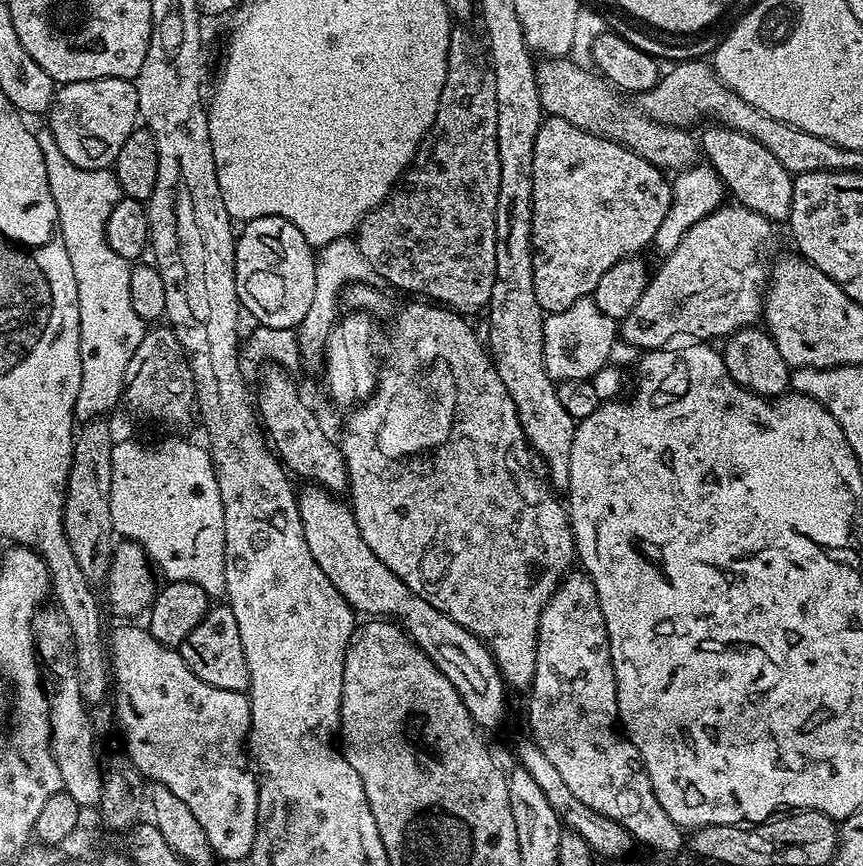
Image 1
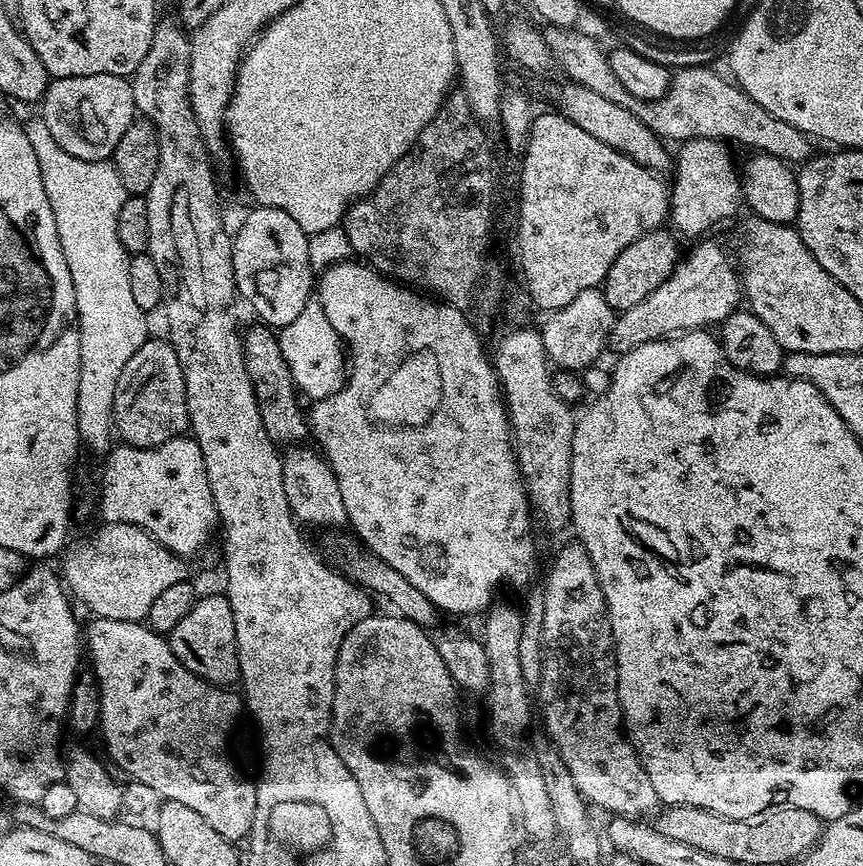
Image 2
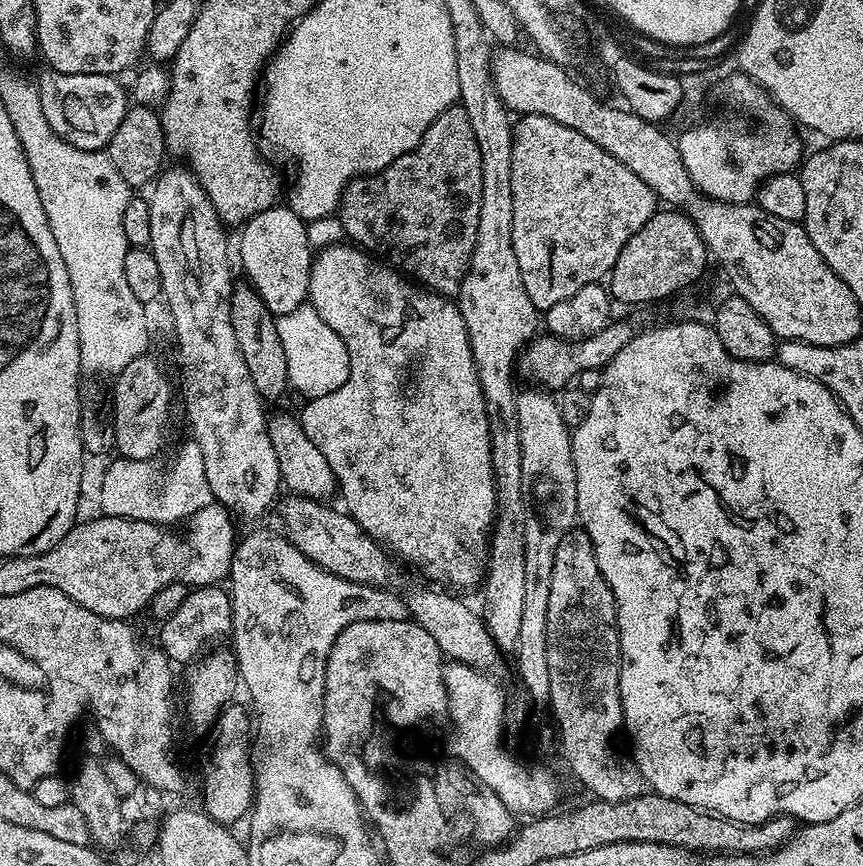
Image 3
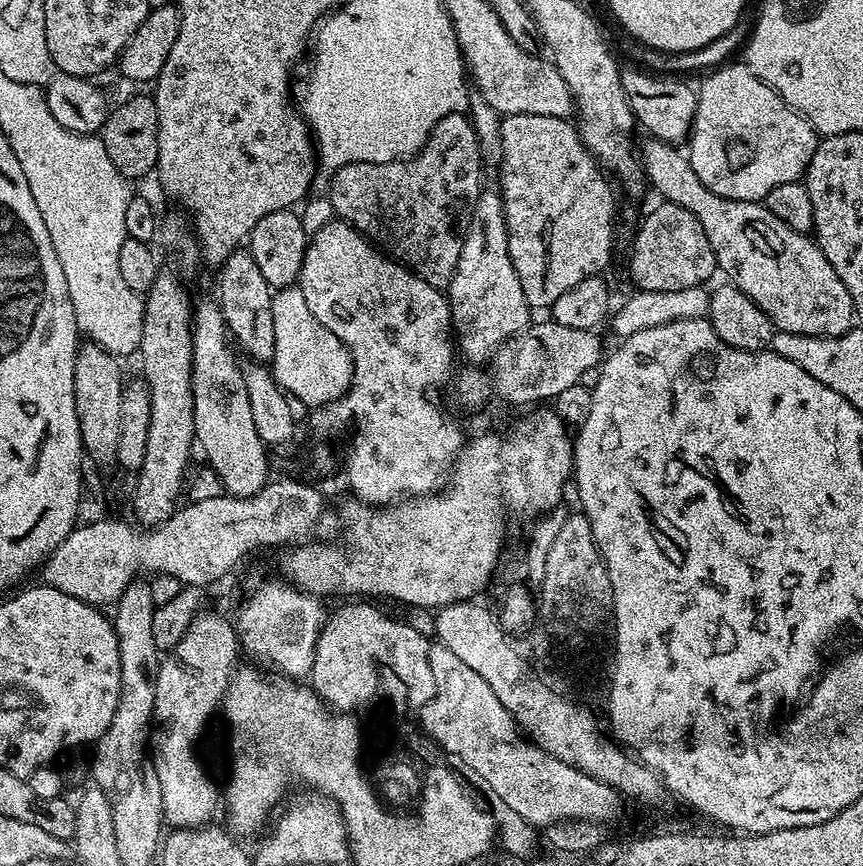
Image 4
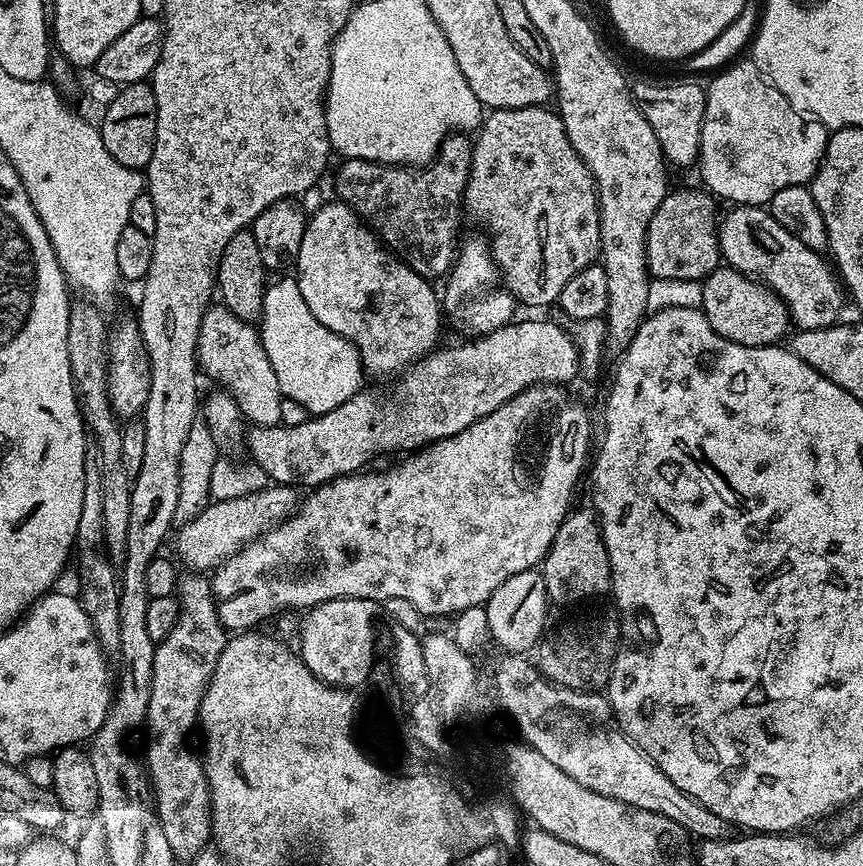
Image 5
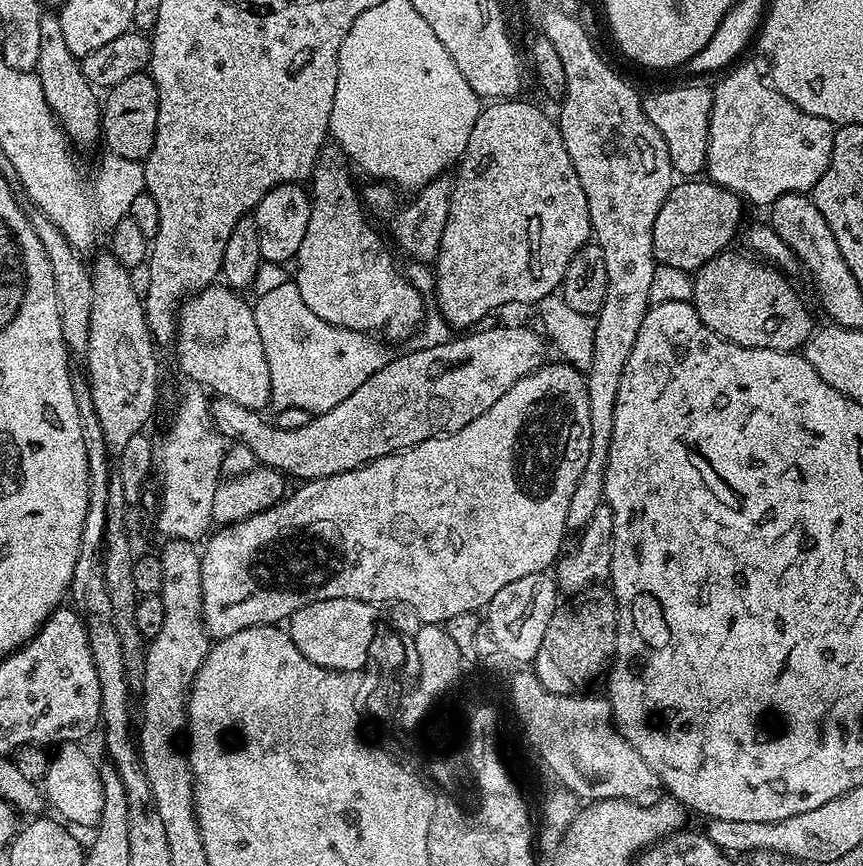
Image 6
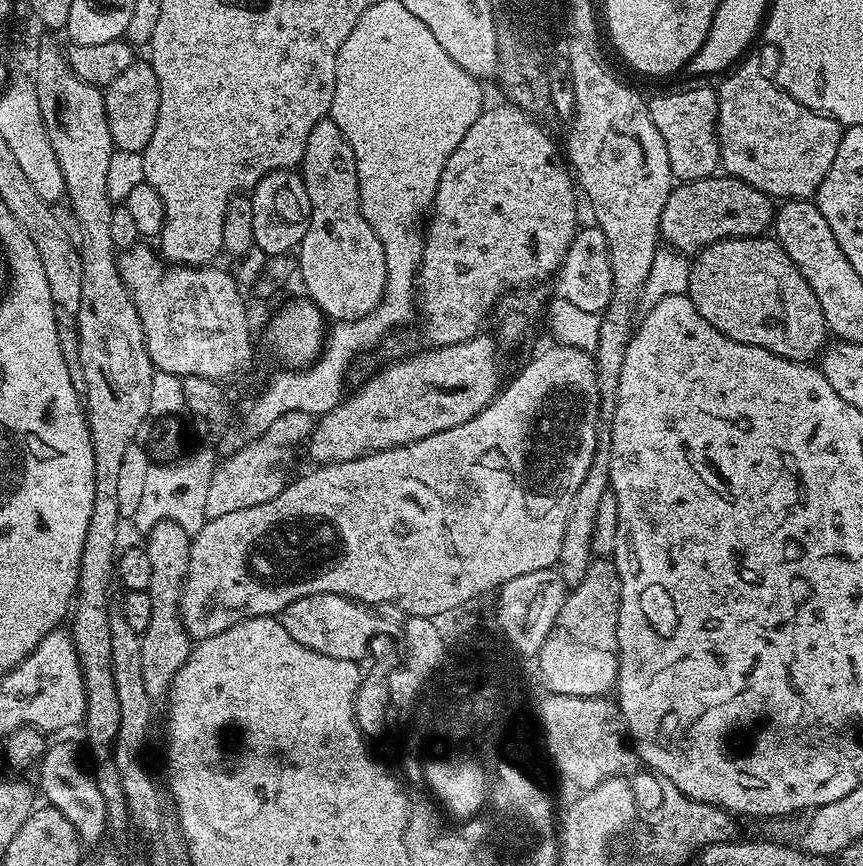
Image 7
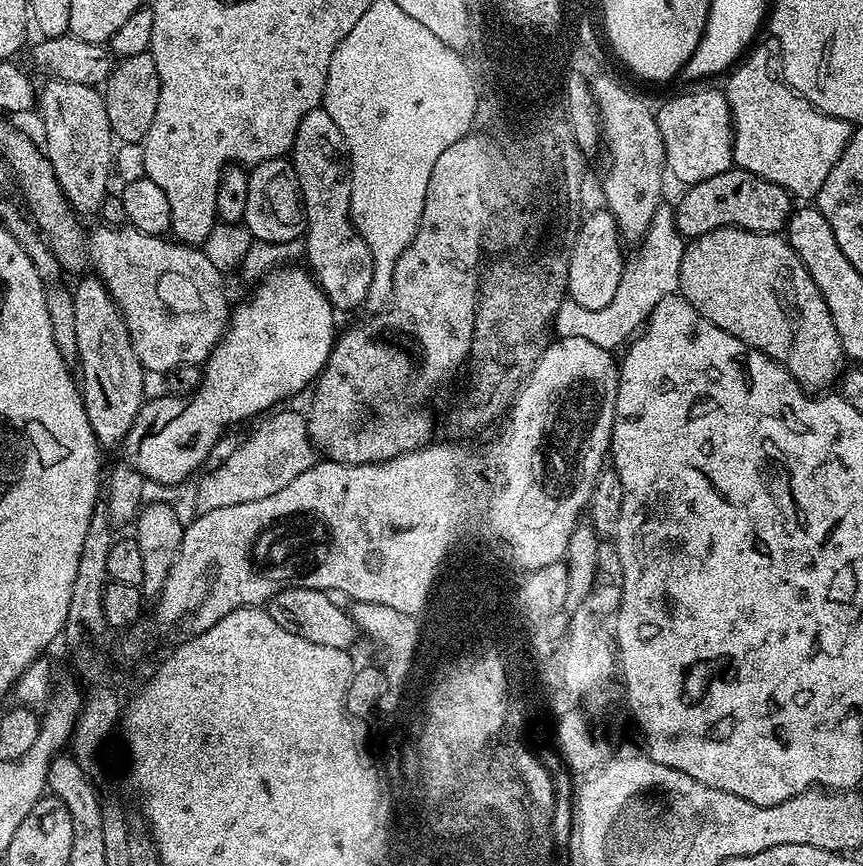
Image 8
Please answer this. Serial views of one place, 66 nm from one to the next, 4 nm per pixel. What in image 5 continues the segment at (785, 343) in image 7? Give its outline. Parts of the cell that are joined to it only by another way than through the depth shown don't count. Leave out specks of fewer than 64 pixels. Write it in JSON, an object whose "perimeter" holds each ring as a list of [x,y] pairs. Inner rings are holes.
{"perimeter":[[[721,266],[703,280],[700,308],[713,330],[722,338],[742,346],[761,348],[767,344],[779,345],[789,335],[790,317],[788,308],[779,296],[768,287],[738,270]]]}

